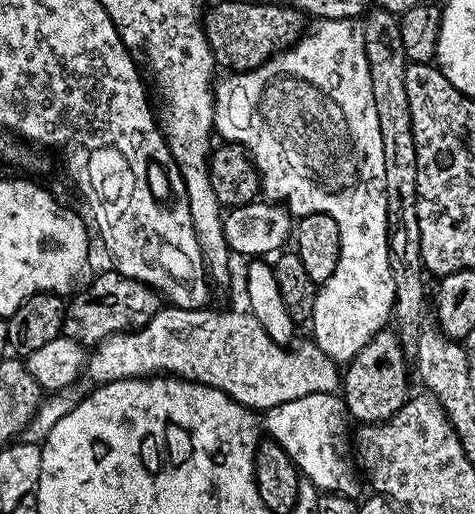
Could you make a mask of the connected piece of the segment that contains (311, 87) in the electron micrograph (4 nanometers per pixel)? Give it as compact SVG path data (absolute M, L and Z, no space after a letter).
M353 18L318 19L315 27L305 32L302 38L292 47L285 48L273 55L269 61L262 63L251 71L240 71L227 74L227 79L219 78L214 92L214 131L223 135L226 143L236 143L248 152L257 174L260 176L260 191L267 200L284 201L295 216L310 215L313 211L328 213L336 225L340 225L340 261L336 265L336 273L328 277L317 288L315 309L312 318L314 325L313 342L329 359L349 361L371 339L377 331L383 330L391 322L394 309L394 289L392 270L389 268L389 223L386 212L386 189L384 173L384 144L381 141L380 119L377 117L376 100L372 93L372 80L369 77L368 57L365 55L365 37L363 24L353 23Z

